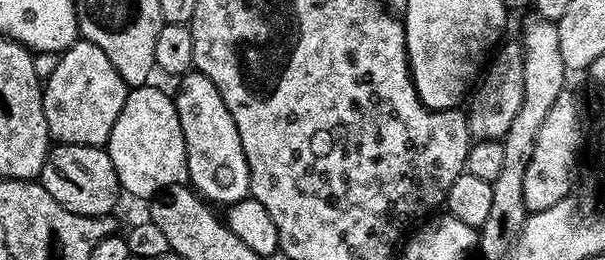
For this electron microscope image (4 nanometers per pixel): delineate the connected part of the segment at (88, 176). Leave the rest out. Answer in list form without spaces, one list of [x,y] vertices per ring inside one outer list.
[[[55,143],[46,154],[40,182],[56,202],[60,202],[72,214],[85,216],[109,216],[118,204],[120,187],[116,167],[105,147],[97,144]]]

